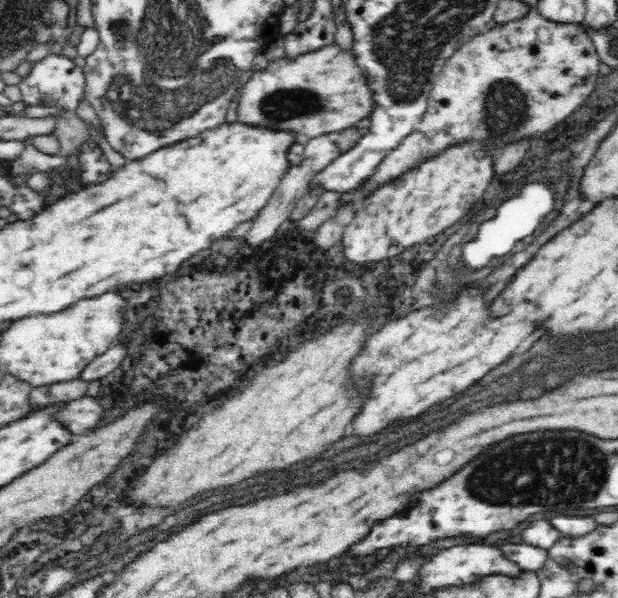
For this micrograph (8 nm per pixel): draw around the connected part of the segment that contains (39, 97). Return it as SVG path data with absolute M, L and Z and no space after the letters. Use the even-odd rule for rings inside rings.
M48 55L33 64L32 72L19 83L22 92L22 105L54 106L66 112L75 112L86 94L86 74L73 60L63 55Z

